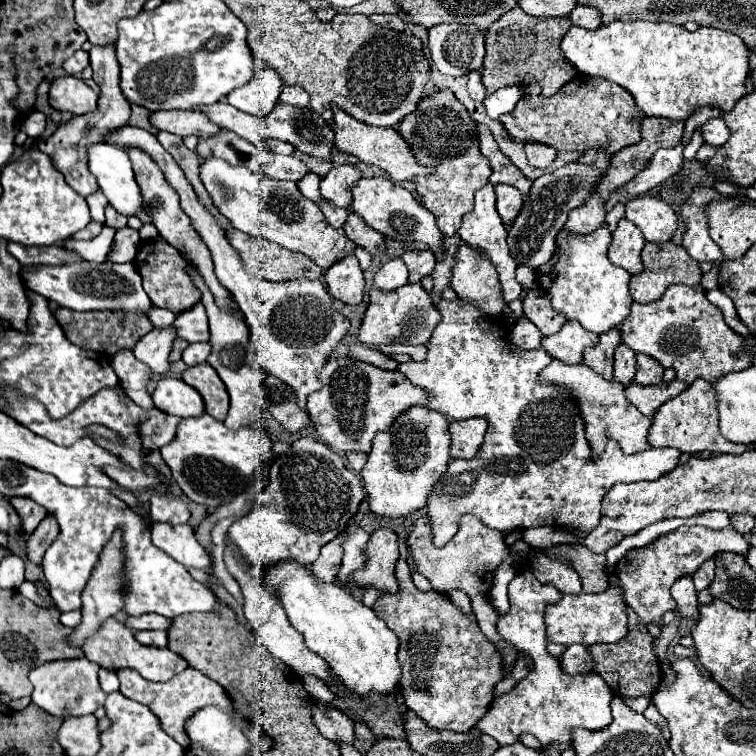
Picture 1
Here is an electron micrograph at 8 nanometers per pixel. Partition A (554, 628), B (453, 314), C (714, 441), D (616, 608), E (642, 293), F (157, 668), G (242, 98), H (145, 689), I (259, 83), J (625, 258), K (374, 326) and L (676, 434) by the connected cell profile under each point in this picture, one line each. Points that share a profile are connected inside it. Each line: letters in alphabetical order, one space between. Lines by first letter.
A D
B
C L
E
F
G I
H
J
K

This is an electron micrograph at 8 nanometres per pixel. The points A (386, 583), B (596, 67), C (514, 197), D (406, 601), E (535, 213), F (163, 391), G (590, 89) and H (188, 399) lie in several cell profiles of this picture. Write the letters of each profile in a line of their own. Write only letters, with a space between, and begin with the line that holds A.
A
B
C
D
E
F H
G

